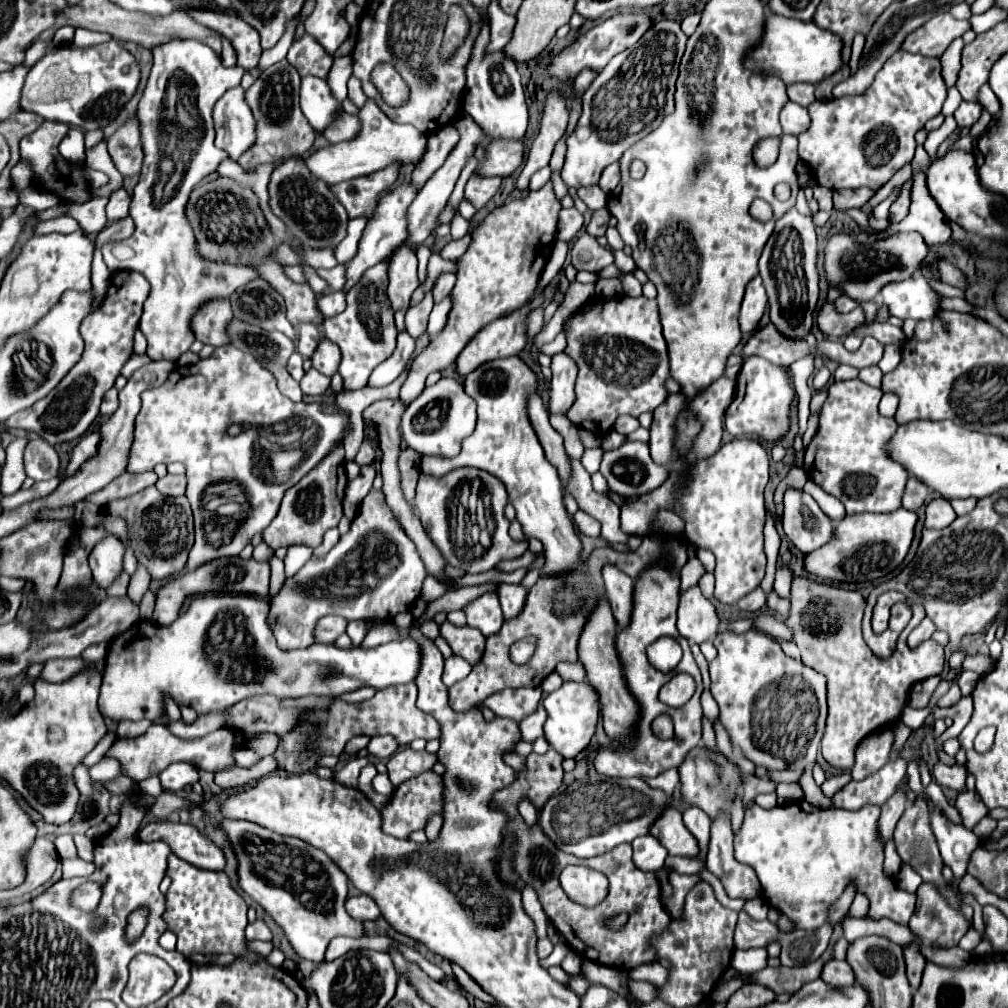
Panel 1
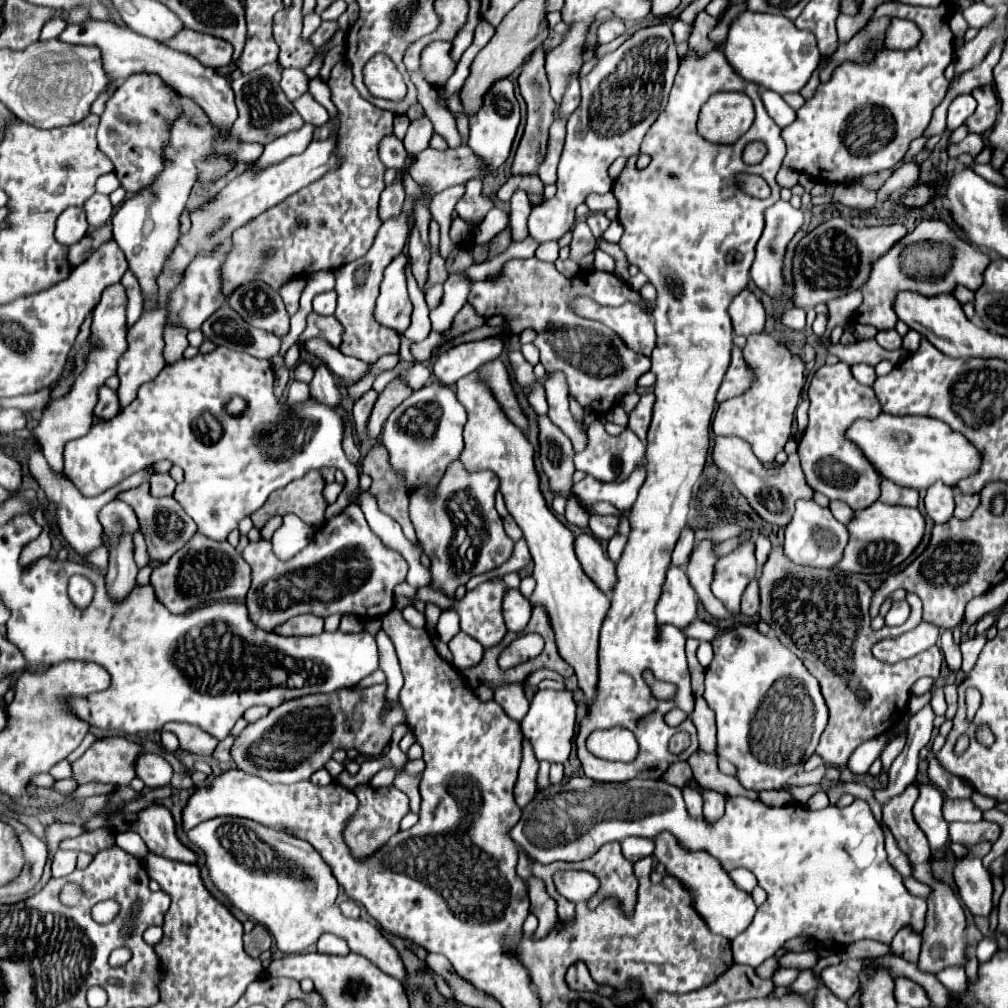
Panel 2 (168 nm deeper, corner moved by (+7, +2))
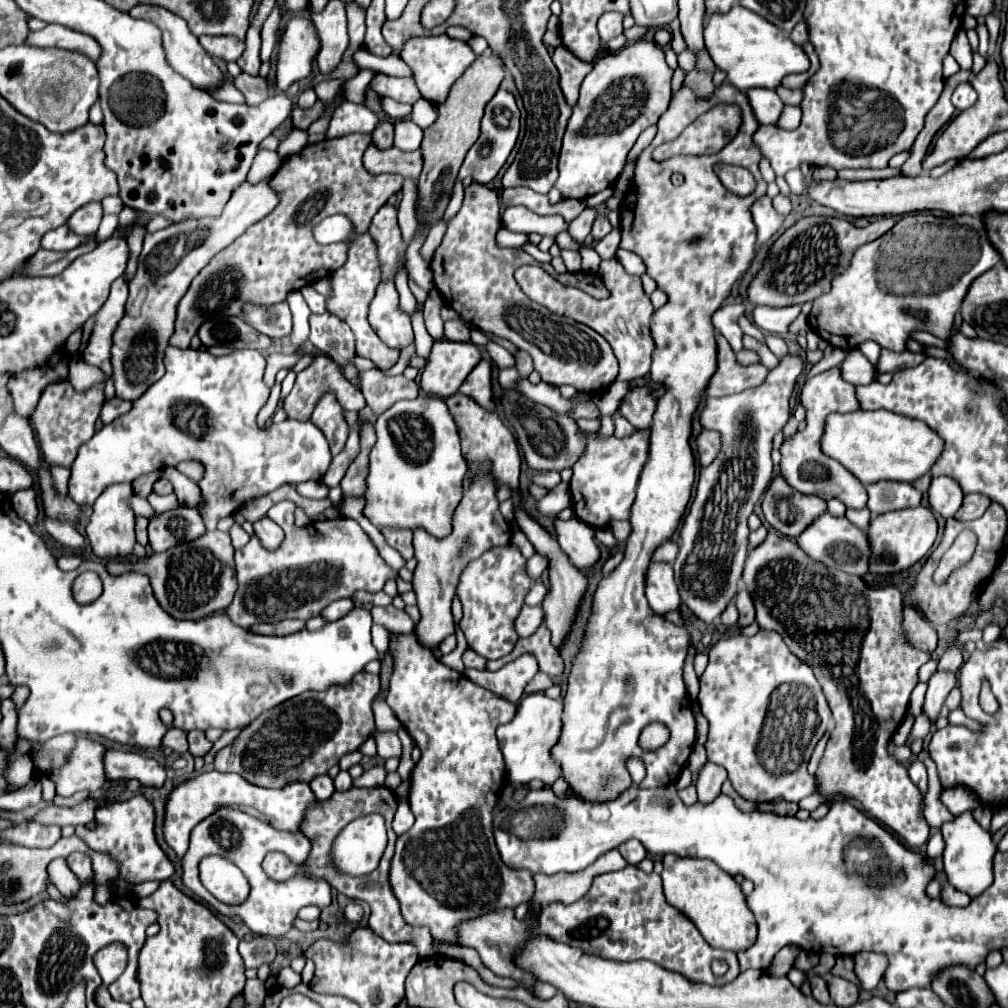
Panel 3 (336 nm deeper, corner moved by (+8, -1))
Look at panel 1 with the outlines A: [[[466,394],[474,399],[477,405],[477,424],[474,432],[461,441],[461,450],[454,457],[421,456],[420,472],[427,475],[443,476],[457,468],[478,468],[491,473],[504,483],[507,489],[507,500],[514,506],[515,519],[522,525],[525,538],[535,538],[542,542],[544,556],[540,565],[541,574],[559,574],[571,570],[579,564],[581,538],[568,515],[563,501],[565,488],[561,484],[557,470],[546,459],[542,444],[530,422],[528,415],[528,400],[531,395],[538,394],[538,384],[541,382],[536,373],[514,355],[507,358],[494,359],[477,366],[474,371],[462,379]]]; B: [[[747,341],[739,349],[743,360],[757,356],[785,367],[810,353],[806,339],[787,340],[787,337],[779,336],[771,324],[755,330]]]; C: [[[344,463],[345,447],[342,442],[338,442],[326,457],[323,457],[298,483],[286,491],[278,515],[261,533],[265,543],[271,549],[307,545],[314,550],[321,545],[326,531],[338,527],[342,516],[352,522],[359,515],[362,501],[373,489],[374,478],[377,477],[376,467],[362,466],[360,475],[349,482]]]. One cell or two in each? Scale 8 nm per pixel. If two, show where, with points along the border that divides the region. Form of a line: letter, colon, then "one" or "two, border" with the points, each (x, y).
A: one
B: one
C: two, border (349, 482), (345, 487), (342, 498), (343, 515)

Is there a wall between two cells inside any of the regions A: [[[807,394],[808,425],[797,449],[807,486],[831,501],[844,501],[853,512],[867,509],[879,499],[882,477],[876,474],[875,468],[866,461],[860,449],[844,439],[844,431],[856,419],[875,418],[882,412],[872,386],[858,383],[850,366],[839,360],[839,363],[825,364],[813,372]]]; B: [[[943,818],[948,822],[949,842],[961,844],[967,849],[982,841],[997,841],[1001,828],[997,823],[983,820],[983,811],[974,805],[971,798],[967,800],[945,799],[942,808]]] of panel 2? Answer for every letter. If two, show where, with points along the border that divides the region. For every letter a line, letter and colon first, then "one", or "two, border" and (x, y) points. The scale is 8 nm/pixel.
A: one
B: two, border (982, 820), (955, 820), (948, 822)

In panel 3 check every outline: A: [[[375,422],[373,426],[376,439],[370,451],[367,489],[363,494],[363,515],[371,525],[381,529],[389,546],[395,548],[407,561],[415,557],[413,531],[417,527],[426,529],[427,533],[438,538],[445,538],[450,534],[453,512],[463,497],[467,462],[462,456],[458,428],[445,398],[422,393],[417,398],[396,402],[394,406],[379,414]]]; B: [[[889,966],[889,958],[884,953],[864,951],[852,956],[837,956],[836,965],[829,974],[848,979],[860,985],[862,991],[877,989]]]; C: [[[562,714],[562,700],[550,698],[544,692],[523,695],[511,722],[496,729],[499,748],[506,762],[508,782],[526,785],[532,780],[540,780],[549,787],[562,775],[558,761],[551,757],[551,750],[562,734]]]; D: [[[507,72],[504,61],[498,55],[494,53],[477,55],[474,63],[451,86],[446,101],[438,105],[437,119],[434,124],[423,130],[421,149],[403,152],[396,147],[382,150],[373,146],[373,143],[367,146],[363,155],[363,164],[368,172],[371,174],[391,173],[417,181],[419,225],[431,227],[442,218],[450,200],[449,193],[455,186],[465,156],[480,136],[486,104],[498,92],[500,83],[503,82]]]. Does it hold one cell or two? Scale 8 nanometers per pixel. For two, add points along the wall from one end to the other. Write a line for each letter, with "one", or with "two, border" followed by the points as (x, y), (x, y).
A: two, border (381, 529), (383, 527), (396, 527), (409, 528), (412, 531)
B: two, border (854, 957), (854, 974), (860, 984)
C: one
D: two, border (421, 149), (422, 168), (418, 175), (418, 181)

